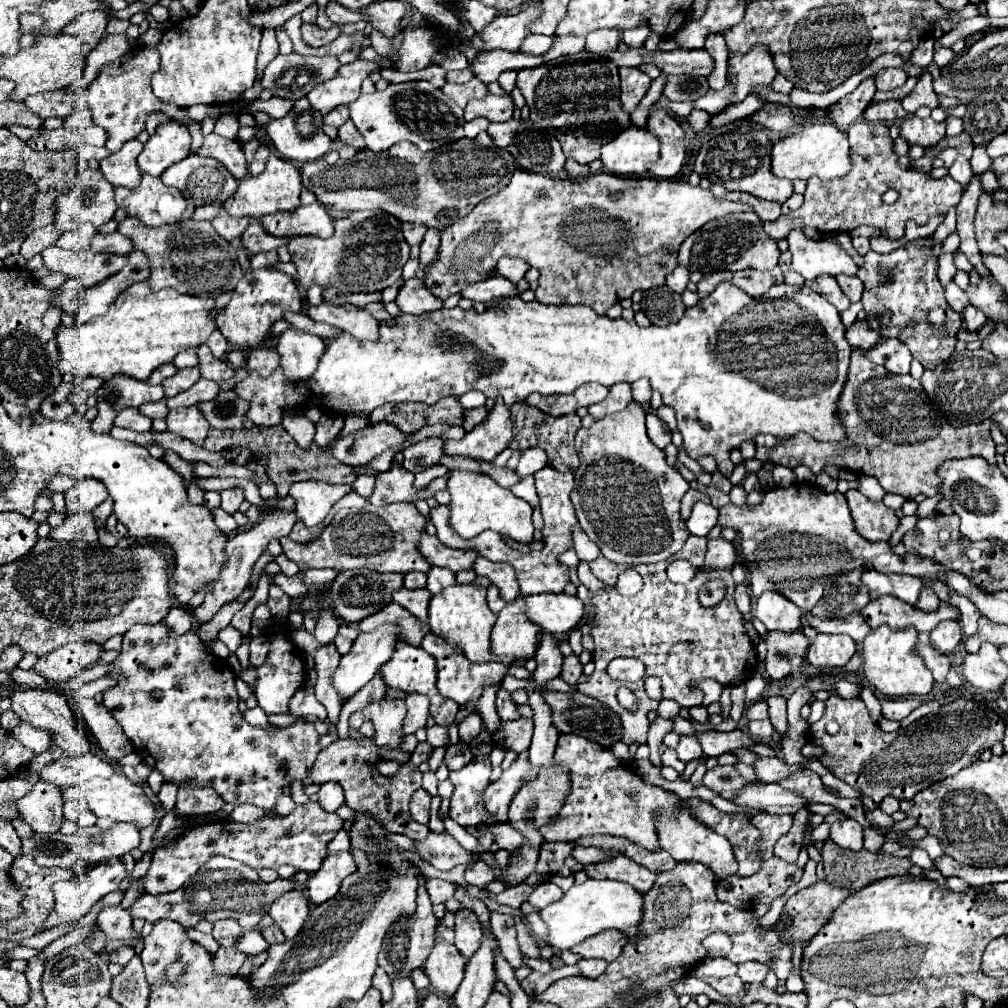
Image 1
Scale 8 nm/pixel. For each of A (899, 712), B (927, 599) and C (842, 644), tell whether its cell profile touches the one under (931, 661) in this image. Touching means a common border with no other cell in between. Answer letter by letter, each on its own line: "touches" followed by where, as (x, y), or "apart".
A: apart
B: apart
C: apart

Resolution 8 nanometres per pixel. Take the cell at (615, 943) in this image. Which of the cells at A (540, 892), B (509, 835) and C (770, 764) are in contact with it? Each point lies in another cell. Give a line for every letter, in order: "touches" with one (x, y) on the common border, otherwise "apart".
A: apart
B: apart
C: apart

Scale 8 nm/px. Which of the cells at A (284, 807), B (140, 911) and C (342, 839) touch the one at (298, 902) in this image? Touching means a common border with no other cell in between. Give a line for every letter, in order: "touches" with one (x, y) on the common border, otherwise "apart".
A: apart
B: touches (280, 896)
C: apart

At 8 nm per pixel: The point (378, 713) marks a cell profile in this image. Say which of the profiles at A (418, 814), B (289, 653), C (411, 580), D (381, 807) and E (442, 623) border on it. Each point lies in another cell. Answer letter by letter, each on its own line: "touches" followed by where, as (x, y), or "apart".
A: apart
B: apart
C: apart
D: touches (376, 743)
E: apart

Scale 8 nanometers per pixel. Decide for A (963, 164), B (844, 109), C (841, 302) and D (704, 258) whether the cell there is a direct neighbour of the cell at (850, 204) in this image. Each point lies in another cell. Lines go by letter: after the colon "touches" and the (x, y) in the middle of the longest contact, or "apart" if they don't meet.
A: touches (955, 180)
B: touches (852, 123)
C: apart
D: touches (767, 233)

